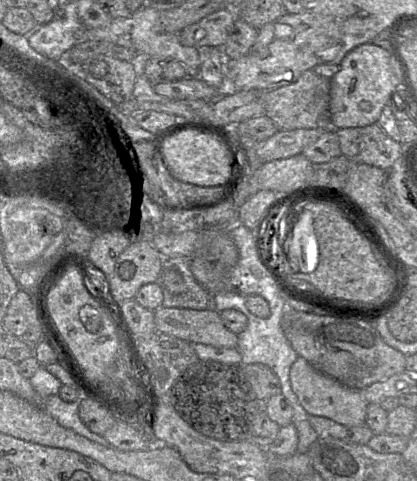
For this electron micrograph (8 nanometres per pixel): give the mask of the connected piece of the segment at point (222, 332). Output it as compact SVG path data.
M160 306L154 311L154 321L157 332L162 334L190 343L237 348L238 334L225 327L220 312L214 308L195 310Z

